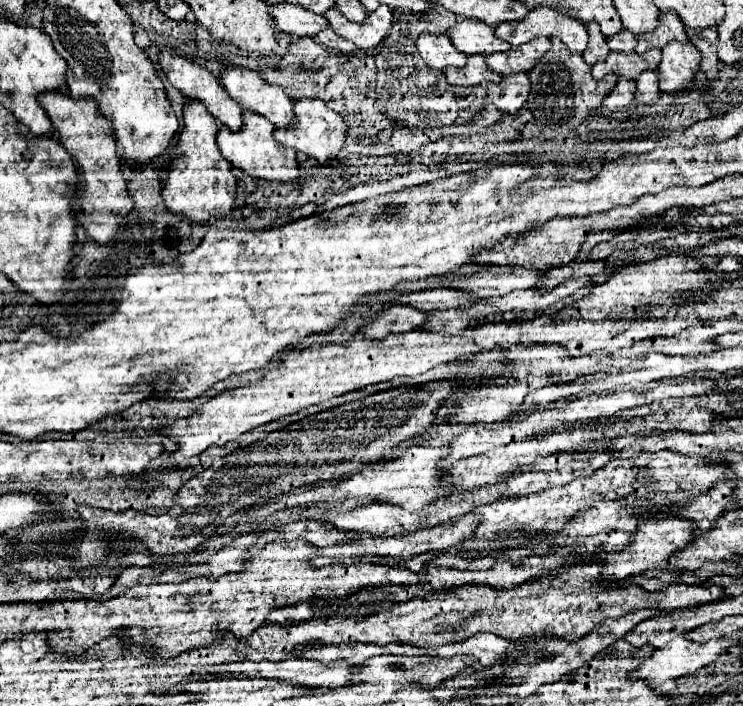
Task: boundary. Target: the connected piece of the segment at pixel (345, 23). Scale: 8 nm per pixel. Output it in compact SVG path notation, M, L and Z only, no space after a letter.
M381 4L377 10L369 12L361 24L347 20L337 8L331 8L329 12L325 12L325 18L329 20L331 28L339 36L355 42L357 48L369 50L369 48L375 48L387 36L387 32L391 30L393 14L391 14L389 6Z

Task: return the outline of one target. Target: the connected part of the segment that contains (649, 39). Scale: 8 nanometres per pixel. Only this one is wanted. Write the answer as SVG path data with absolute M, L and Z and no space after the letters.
M659 12L659 24L653 32L645 32L645 36L637 36L637 54L647 52L649 48L663 48L669 42L687 42L685 24L675 12Z

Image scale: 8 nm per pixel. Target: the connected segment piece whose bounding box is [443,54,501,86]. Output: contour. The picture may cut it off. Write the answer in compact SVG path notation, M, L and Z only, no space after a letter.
M467 56L465 68L445 68L445 78L451 86L479 86L483 82L499 82L501 76L487 68L485 56Z

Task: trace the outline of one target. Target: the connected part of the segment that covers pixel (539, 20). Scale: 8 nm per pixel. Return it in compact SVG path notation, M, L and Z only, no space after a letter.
M537 6L529 10L529 14L519 22L501 22L495 28L495 36L509 42L511 46L525 44L539 36L559 36L569 46L569 50L577 54L583 54L587 46L585 26L579 20L547 6Z

